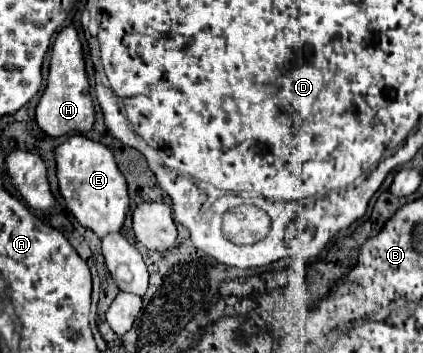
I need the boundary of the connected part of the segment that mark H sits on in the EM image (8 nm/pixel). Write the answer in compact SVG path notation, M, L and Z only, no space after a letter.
M75 26L63 28L55 38L55 44L49 56L49 78L35 110L35 122L47 136L53 136L53 138L69 136L71 132L85 134L93 130L95 106L89 94L89 80L85 72L83 50L81 50L81 42Z

